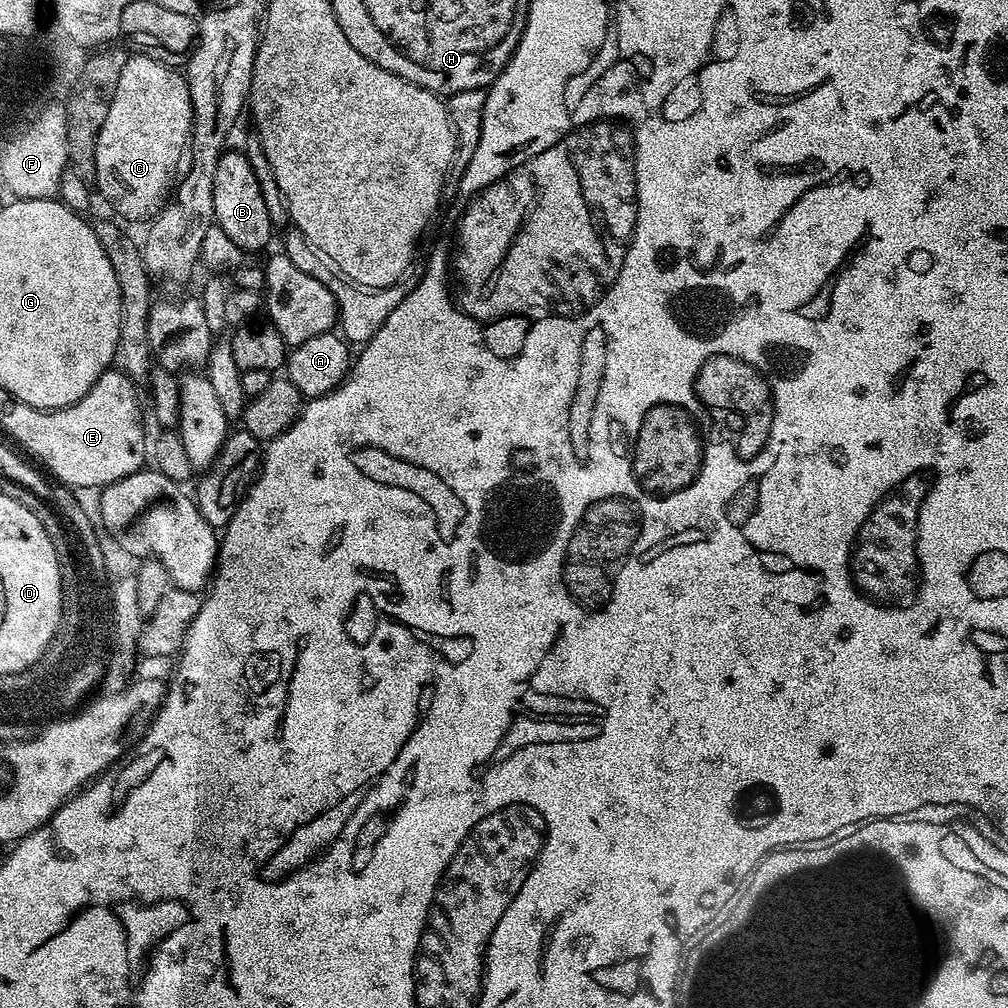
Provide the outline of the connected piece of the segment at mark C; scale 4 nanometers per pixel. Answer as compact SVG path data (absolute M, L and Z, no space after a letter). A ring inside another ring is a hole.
M139 54L129 55L128 61L118 76L117 89L106 113L106 120L96 138L94 166L95 187L100 187L108 204L120 216L128 220L151 221L168 203L177 179L176 167L186 156L192 131L192 99L188 97L188 86L183 75L175 67L146 58Z

